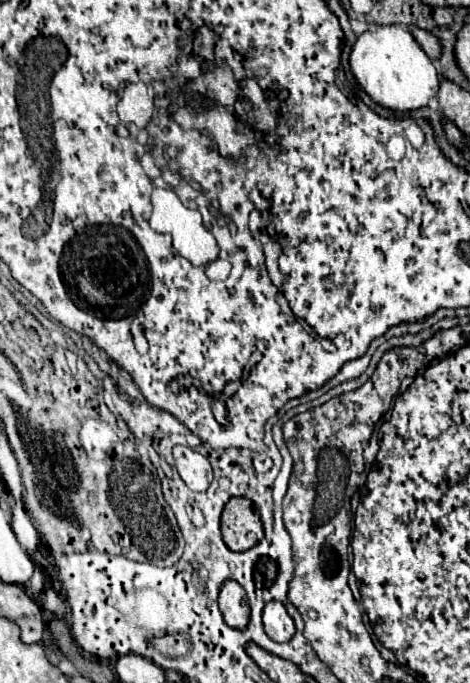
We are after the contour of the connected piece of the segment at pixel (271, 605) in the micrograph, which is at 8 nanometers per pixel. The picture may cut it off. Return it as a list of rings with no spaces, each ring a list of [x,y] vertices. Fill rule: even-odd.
[[[271,600],[263,608],[263,628],[267,636],[275,642],[287,642],[295,634],[293,618],[287,614],[285,606],[277,600]]]

